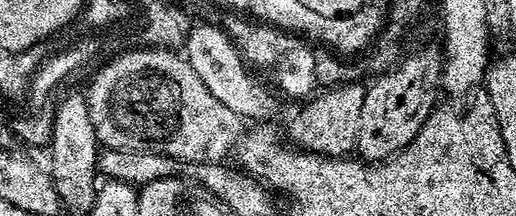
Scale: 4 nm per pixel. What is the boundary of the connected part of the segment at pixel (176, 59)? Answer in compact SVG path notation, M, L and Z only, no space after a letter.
M133 47L131 50L121 52L120 55L105 59L103 62L105 64L97 70L96 77L89 82L86 96L92 102L100 100L100 112L98 110L93 111L92 118L94 132L96 132L99 143L104 148L121 148L122 150L134 150L135 152L157 152L158 154L166 154L170 158L178 158L184 164L214 164L223 161L225 159L224 155L228 151L229 155L237 147L242 136L242 131L240 132L242 119L229 107L218 102L213 94L210 94L210 90L203 85L202 79L194 72L187 59L179 51L157 47Z

